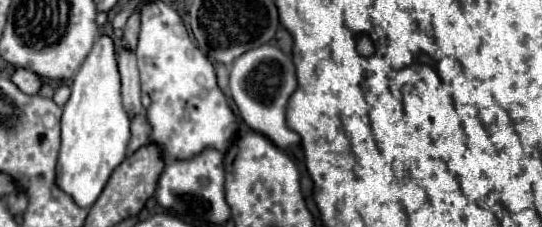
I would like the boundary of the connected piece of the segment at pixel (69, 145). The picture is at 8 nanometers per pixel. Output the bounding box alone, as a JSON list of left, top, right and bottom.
[55,36,129,208]

